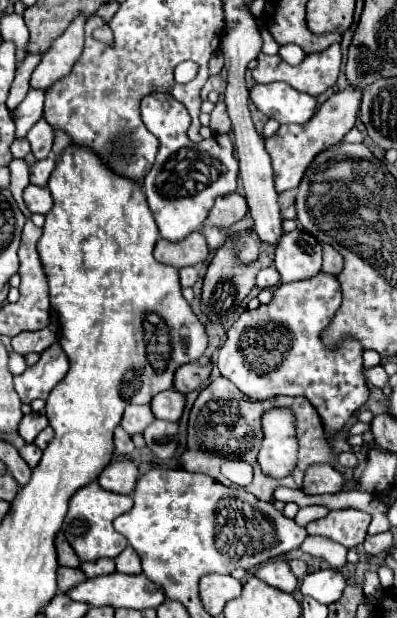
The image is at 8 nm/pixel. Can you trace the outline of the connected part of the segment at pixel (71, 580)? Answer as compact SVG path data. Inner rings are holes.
M59 566L59 574L57 574L57 586L61 592L67 592L69 588L77 586L79 582L85 580L85 574L81 572L81 568L67 568L67 566Z

